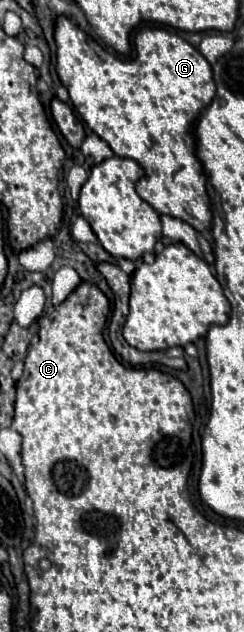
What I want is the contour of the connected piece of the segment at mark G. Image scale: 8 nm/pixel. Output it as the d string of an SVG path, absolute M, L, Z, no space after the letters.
M56 16L54 26L54 42L56 42L56 72L60 82L66 86L74 108L80 118L94 130L102 140L106 140L116 156L136 160L144 176L136 184L136 192L142 200L146 200L156 212L180 218L194 226L198 232L204 232L212 224L210 200L206 194L206 176L202 172L200 162L196 160L192 126L202 108L210 104L216 94L216 86L212 80L212 68L206 58L190 46L180 36L162 30L162 28L142 28L138 32L138 52L136 58L118 58L112 52L104 52L104 48L86 36L68 16Z

